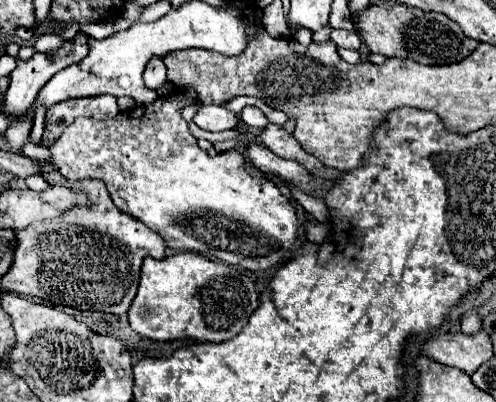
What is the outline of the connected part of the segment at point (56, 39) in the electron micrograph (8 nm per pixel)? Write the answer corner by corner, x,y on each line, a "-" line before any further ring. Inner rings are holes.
40,36
40,38
36,40
34,48
36,48
38,52
44,52
44,54
48,54
48,52
54,52
54,50
58,50
62,44
64,44
64,40
62,40
60,36

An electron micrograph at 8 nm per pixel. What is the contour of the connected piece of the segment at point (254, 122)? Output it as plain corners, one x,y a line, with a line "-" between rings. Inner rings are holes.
246,106
244,110
242,110
242,114
240,114
240,118
242,118
242,122
246,124
246,126
250,126
250,128
264,128
266,126
266,114
260,110
260,108
256,108
256,106

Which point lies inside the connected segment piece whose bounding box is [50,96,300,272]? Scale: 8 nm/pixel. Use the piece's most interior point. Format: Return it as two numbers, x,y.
156,172

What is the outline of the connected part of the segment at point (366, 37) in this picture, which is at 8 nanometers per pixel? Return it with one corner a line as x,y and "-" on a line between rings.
396,4
392,8
384,6
370,6
358,16
358,32
362,34
362,40
374,54
382,56
400,56
400,58
412,58
420,64
452,64
464,60
472,50
476,50
478,42
472,38
466,38
458,24
448,20
444,14
436,12
420,12
420,8
412,8
406,4

